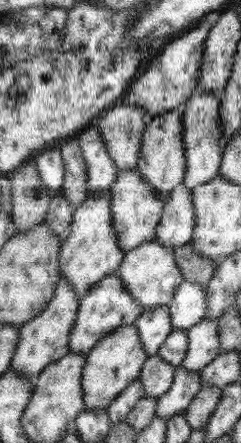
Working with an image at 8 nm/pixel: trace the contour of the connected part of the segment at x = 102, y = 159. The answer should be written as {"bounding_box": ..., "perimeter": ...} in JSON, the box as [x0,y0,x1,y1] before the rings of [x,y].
{"bounding_box":[77,123,119,198],"perimeter":[[[94,123],[77,137],[80,142],[80,152],[86,162],[88,174],[88,198],[102,190],[108,190],[118,178],[119,171],[114,160],[110,158],[98,125]]]}

